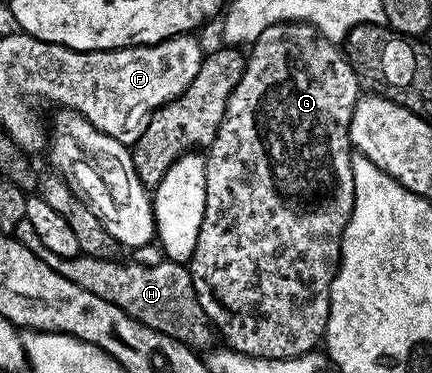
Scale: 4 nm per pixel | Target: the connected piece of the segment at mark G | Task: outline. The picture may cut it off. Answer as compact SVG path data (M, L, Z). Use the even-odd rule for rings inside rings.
M281 21L268 27L252 42L248 49L244 75L228 99L220 131L208 146L206 158L206 202L204 219L200 223L200 235L196 239L196 251L190 256L188 268L190 278L200 299L200 307L208 315L217 336L222 337L227 346L237 353L253 357L299 357L315 352L323 344L330 310L330 292L334 277L338 274L338 264L342 261L342 236L348 227L354 206L354 180L352 179L352 146L350 143L350 124L352 111L360 96L358 76L345 52L335 42L323 37L317 29L304 21Z

